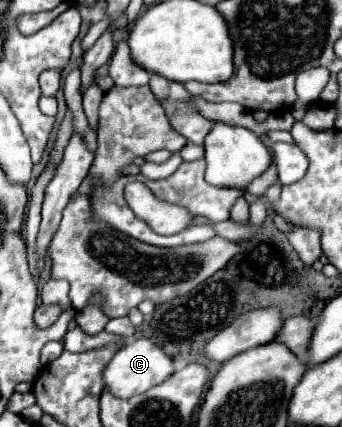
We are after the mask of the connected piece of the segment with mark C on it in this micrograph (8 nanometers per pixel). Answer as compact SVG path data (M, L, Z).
M137 339L115 353L115 357L111 359L103 377L105 377L105 387L109 387L113 391L113 395L133 397L133 395L149 391L155 385L161 385L161 381L169 379L173 375L173 371L175 371L175 367L173 367L173 359L169 355L165 355L153 341Z

